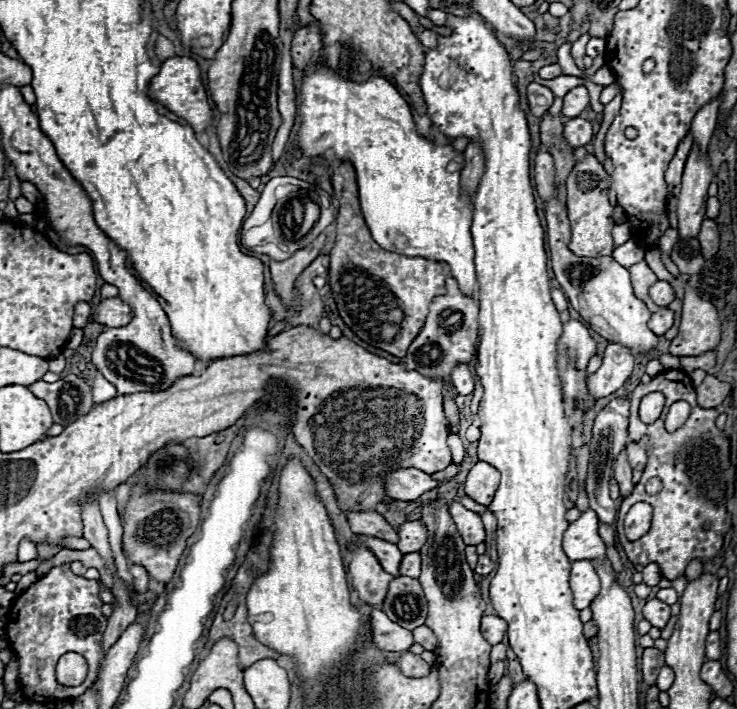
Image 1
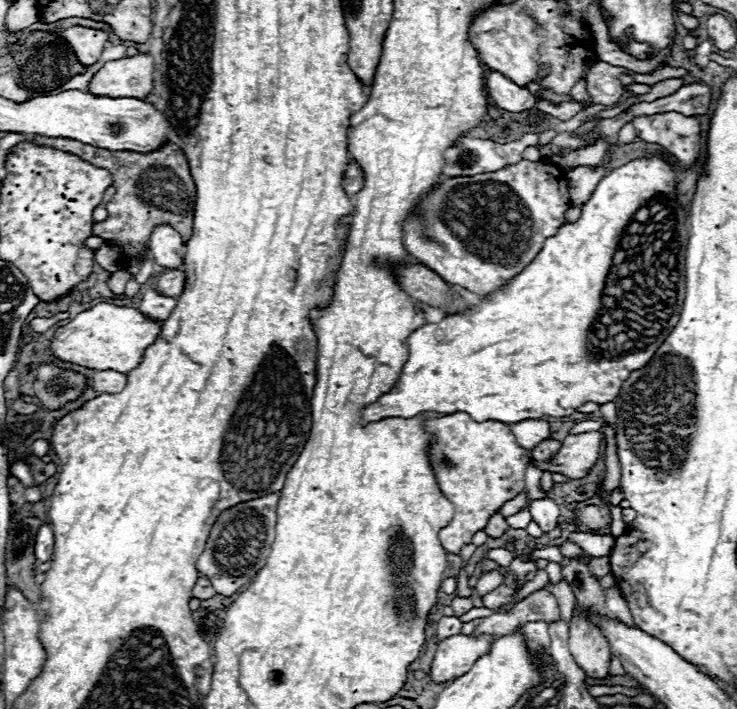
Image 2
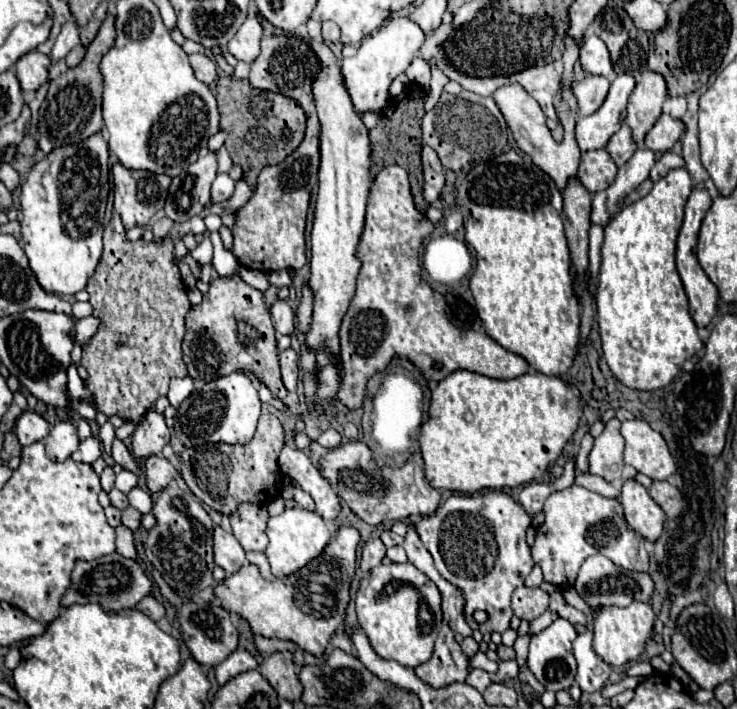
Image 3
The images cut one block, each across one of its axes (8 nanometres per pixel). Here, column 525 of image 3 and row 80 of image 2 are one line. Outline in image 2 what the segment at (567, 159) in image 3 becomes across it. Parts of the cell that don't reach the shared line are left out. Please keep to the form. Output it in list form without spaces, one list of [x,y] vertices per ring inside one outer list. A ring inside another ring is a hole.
[[[138,54],[132,58],[120,58],[106,62],[90,80],[88,92],[94,96],[132,96],[144,98],[152,90],[154,82],[154,58]]]

